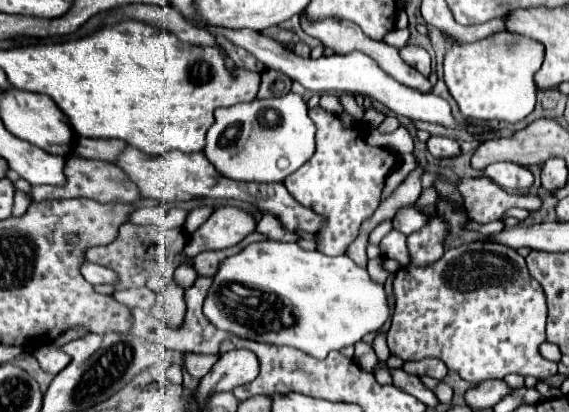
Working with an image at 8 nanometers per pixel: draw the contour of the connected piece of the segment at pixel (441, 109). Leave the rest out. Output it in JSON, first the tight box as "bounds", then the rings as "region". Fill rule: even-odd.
{"bounds":[208,27,460,127],"region":[[[208,27],[208,31],[226,37],[234,45],[244,47],[258,61],[262,61],[266,65],[266,69],[280,71],[280,73],[288,75],[292,81],[298,81],[300,85],[304,85],[306,89],[310,89],[314,93],[360,93],[360,95],[368,95],[368,97],[384,103],[394,113],[410,117],[414,121],[430,121],[430,123],[440,123],[444,127],[460,127],[452,119],[450,105],[442,97],[436,97],[432,93],[420,93],[416,89],[408,89],[406,85],[398,83],[396,79],[386,75],[382,69],[378,69],[378,65],[370,57],[366,57],[364,53],[330,55],[330,57],[320,57],[320,59],[302,59],[302,57],[294,55],[292,51],[284,49],[274,39],[264,37],[256,31],[248,31],[248,29],[244,29],[244,31],[220,31],[220,27]]]}

